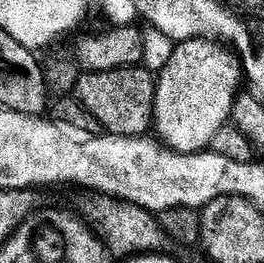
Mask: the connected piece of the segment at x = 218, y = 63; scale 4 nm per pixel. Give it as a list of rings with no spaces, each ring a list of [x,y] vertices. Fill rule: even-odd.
[[[193,38],[185,42],[178,43],[173,49],[174,52],[171,58],[166,62],[162,68],[160,74],[156,77],[155,96],[153,102],[153,128],[156,129],[159,136],[158,139],[170,150],[179,154],[198,154],[206,151],[210,146],[205,142],[205,130],[195,130],[195,126],[191,126],[193,122],[185,122],[185,108],[191,104],[195,106],[195,92],[199,90],[201,86],[201,80],[205,84],[205,80],[209,82],[209,86],[215,86],[215,84],[223,84],[227,80],[242,81],[242,63],[240,59],[224,45],[217,43],[216,41],[209,41],[203,38]]]

